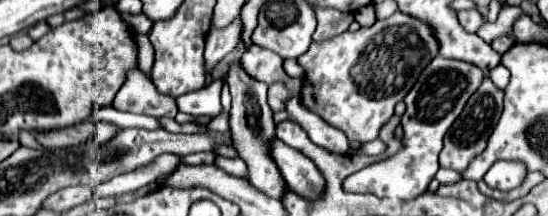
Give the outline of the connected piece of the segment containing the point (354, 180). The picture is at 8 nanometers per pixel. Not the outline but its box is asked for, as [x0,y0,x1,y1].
[344,58,484,200]

